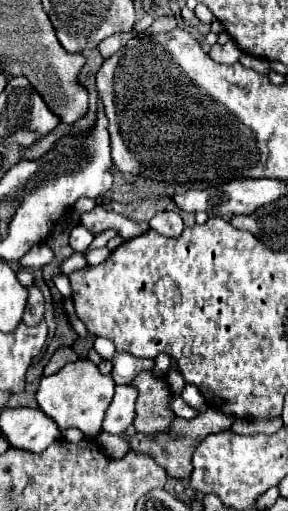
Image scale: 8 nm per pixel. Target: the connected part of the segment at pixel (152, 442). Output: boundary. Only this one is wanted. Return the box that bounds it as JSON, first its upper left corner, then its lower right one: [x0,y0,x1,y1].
[96,410,232,478]

